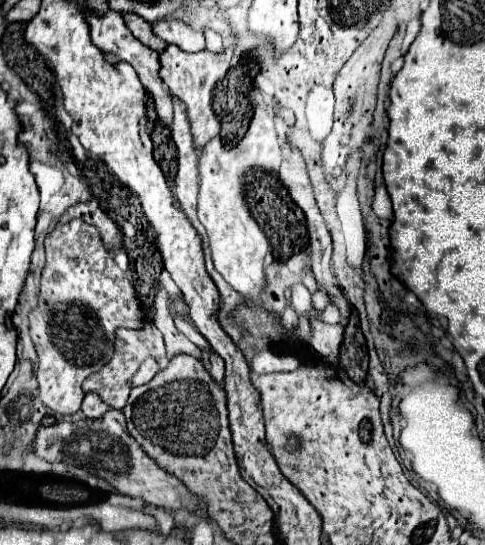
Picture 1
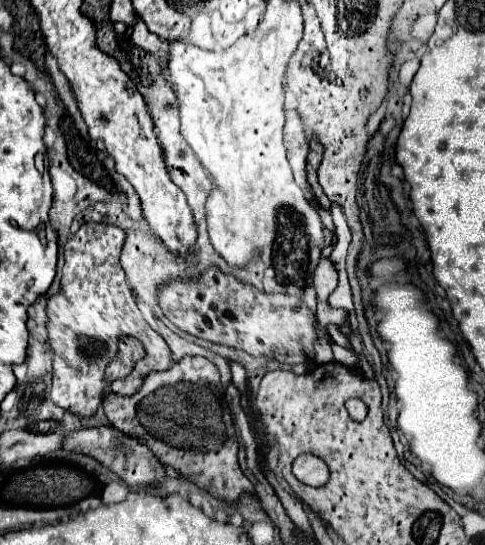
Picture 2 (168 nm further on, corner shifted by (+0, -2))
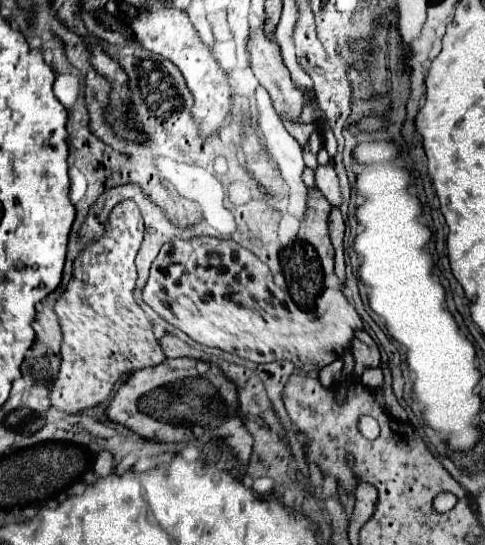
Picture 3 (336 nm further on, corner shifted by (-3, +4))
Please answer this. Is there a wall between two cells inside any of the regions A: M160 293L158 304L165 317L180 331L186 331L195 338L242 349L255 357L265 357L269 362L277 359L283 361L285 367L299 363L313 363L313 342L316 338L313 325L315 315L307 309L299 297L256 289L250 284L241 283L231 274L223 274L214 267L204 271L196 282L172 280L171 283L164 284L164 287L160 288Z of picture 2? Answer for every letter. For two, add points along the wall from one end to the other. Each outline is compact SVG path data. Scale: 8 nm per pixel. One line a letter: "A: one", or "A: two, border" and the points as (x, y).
A: one

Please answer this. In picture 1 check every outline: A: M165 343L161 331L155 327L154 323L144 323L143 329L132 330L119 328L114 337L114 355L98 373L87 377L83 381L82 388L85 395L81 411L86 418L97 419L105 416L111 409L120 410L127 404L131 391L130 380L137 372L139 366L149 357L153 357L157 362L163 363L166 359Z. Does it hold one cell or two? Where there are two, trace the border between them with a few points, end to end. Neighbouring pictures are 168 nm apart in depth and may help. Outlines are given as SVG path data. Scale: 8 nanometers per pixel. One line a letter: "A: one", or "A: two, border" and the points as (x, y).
A: two, border (85, 393), (89, 391), (96, 392), (112, 408)

